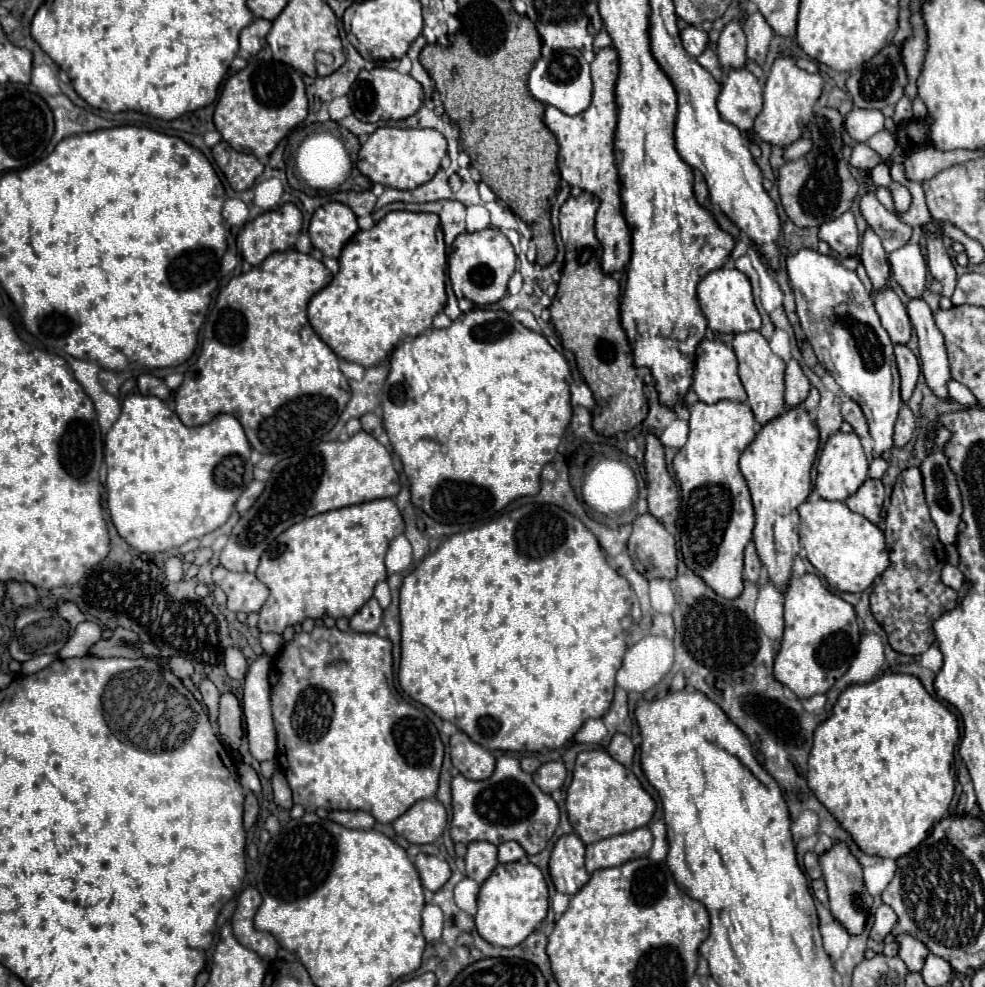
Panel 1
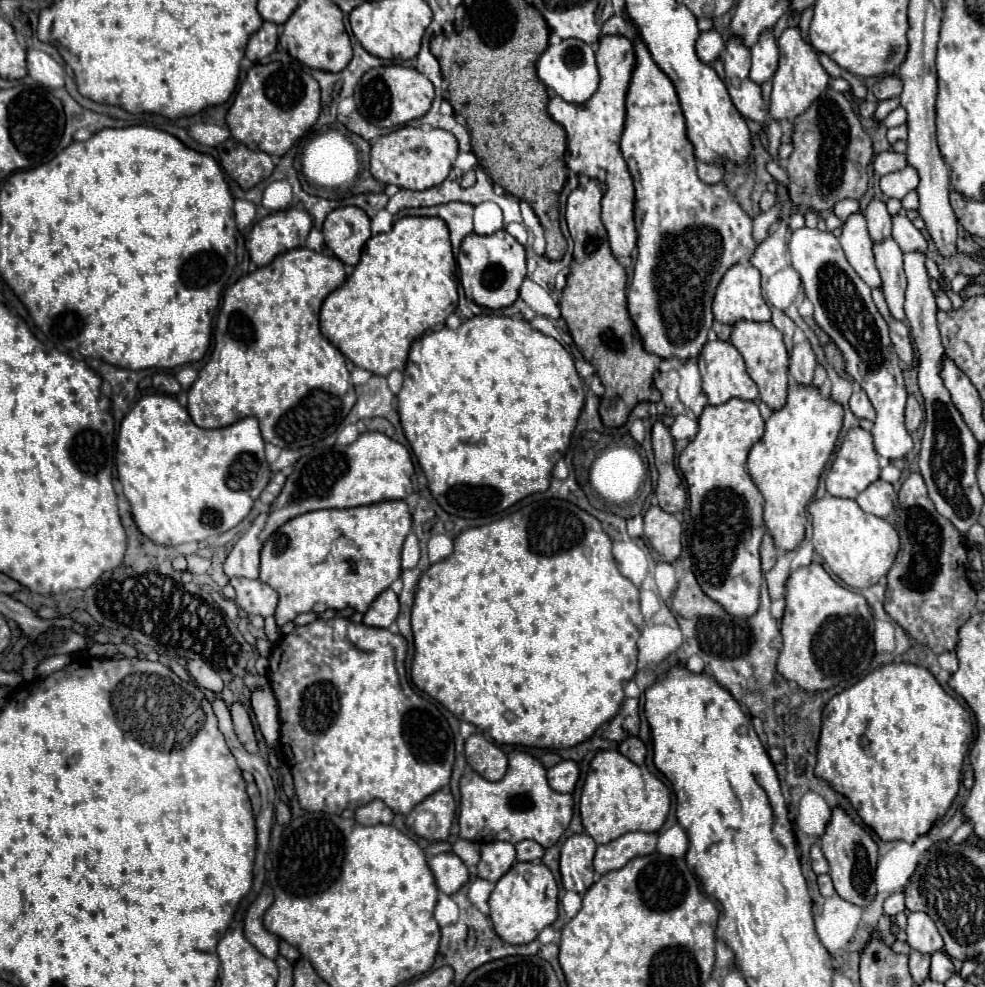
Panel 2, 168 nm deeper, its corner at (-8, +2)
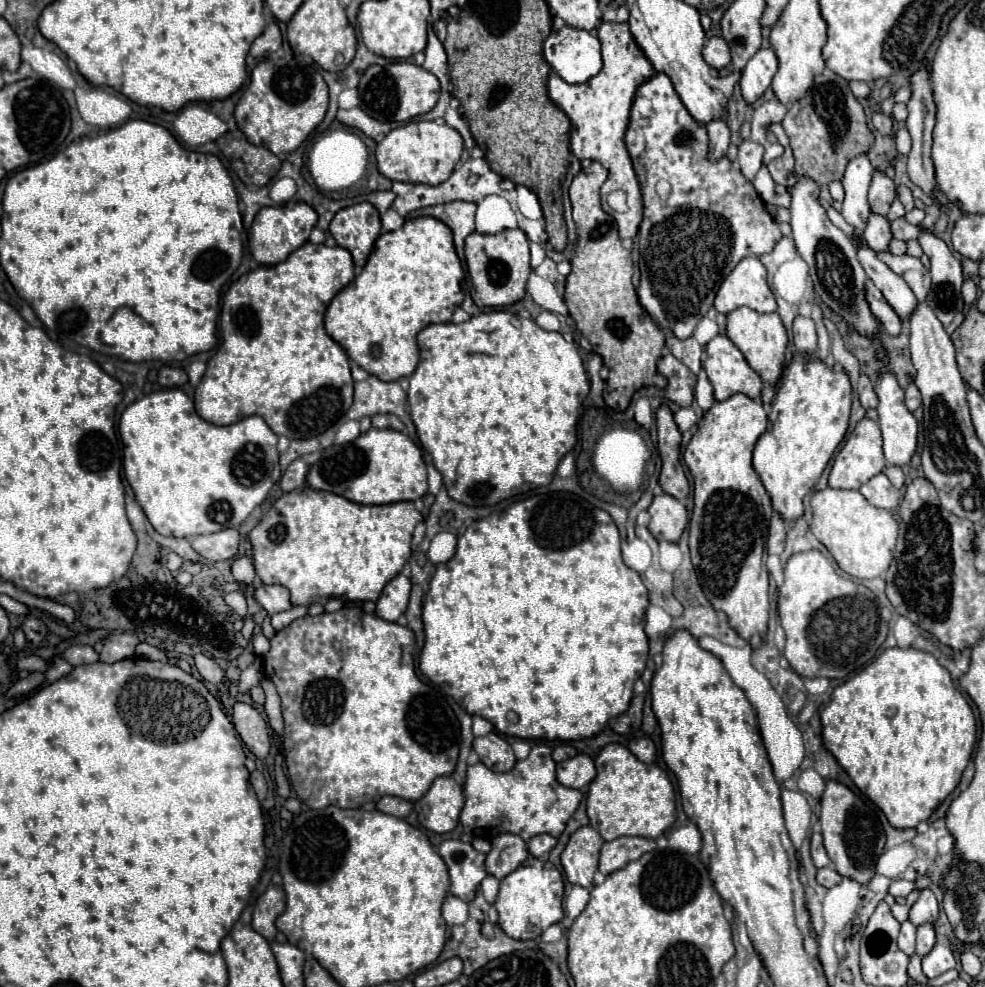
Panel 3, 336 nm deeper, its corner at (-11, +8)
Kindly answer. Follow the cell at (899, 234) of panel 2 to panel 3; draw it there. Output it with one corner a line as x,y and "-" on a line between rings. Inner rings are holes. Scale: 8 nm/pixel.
903,217
895,219
891,223
891,233
893,233
895,239
901,239
901,241
917,239
921,243
921,249
925,251
925,255
931,259
931,265
933,265
933,267
929,267
929,273
931,273
931,291
927,293
927,305
933,309
933,313
937,315
937,319
947,327
953,321
955,313
963,309
963,299
961,299
963,271
961,271
961,263
955,259
955,255
949,251
949,247
939,237
935,237
929,231
921,231
917,225
907,223

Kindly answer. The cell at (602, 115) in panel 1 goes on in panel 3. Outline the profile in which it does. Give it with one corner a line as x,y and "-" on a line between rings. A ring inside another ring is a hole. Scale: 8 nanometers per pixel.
601,21
601,25
597,27
597,37
601,41
601,55
603,55
601,71
581,85
571,85
553,73
547,81
547,89
549,89
549,97
553,99
553,103
561,107
571,119
573,155
577,159
599,161
609,171
609,177
601,187
601,201
603,201
603,209
615,217
619,225
619,237
625,239
625,237
635,237
635,233
639,231
639,225
643,219
643,201
641,201
639,181
633,171
633,163
627,153
623,137
629,125
629,113
631,113
635,91
641,83
649,81
655,75
655,69
645,59
643,51
637,47
627,23
-
615,189
627,193
629,211
615,213
613,209
609,209
605,199
607,199
607,193

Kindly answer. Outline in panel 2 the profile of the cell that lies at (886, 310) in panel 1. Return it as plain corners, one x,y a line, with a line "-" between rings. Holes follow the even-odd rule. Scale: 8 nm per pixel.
886,239
874,245
876,267
882,277
882,291
890,315
898,321
906,321
904,313
904,291
906,291
906,275
902,269
902,251
896,241

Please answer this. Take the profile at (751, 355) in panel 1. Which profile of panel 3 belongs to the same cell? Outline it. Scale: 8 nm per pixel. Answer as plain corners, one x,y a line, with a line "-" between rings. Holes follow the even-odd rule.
739,307
727,313
727,337
737,345
737,349
745,355
745,361
749,363
749,367
757,371
765,383
775,385
779,381
783,371
785,347
787,347
787,331
777,313
761,315
749,307

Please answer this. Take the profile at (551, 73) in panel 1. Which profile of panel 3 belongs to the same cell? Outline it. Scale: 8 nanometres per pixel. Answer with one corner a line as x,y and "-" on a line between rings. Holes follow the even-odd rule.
563,25
545,39
545,61
567,83
585,83
601,71
601,45
595,35

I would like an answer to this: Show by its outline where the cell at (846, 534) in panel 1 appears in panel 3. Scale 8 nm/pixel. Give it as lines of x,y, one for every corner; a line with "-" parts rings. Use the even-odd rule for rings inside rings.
825,487
811,497
813,535
827,547
837,565
853,577
881,577
893,561
897,541
897,521
891,511
873,507
859,491

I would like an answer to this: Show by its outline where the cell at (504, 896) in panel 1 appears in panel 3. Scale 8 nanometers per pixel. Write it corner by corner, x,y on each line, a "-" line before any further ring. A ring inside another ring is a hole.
529,857
521,867
501,881
501,889
495,901
501,929
519,941
537,939
549,925
563,919
563,877
553,863

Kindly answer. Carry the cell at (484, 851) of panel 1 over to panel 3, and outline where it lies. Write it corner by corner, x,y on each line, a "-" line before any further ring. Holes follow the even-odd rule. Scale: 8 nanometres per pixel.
513,833
497,835
491,841
491,845
493,845
493,849
487,855
485,867
487,867
487,873
497,879
507,877
511,871
515,871
529,857
525,841

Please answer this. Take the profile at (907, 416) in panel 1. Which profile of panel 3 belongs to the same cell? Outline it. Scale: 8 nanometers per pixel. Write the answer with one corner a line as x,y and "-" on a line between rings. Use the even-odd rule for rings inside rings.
913,383
905,387
905,405
909,411
915,411
921,405
921,393

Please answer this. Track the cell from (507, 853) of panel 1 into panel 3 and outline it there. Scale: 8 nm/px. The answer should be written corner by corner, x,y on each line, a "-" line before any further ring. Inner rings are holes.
535,835
535,837
529,839
527,847
529,847
529,853
533,857
543,857
555,847
555,843
557,843
557,839
551,837
551,835

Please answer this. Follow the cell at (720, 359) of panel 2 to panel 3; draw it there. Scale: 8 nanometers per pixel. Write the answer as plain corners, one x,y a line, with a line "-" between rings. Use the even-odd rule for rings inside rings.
717,335
705,345
702,361
717,401
725,401
735,393
759,399
763,381
727,335

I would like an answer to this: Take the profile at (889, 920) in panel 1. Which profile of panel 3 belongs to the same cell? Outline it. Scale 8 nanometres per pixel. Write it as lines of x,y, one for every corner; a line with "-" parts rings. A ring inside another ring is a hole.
899,879
899,881
893,881
891,887
889,887
889,893
893,897
907,897
911,891
915,889
915,883
913,881
905,881
905,879

